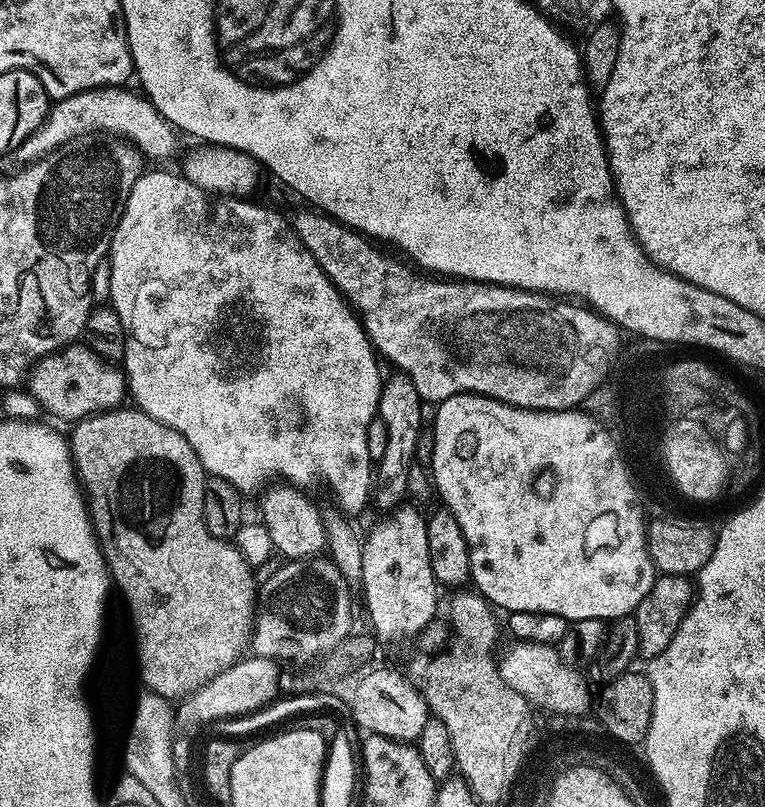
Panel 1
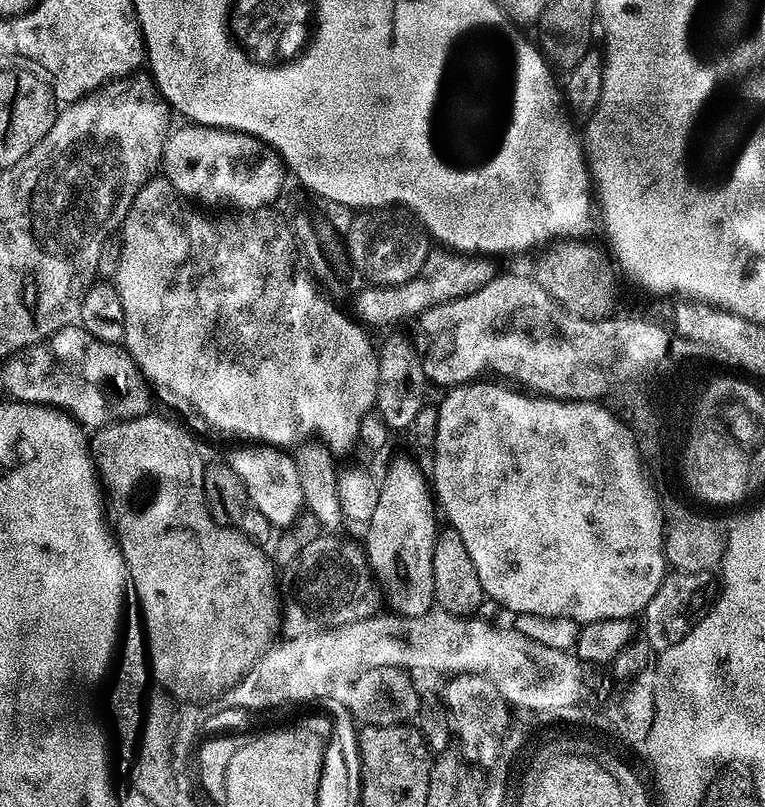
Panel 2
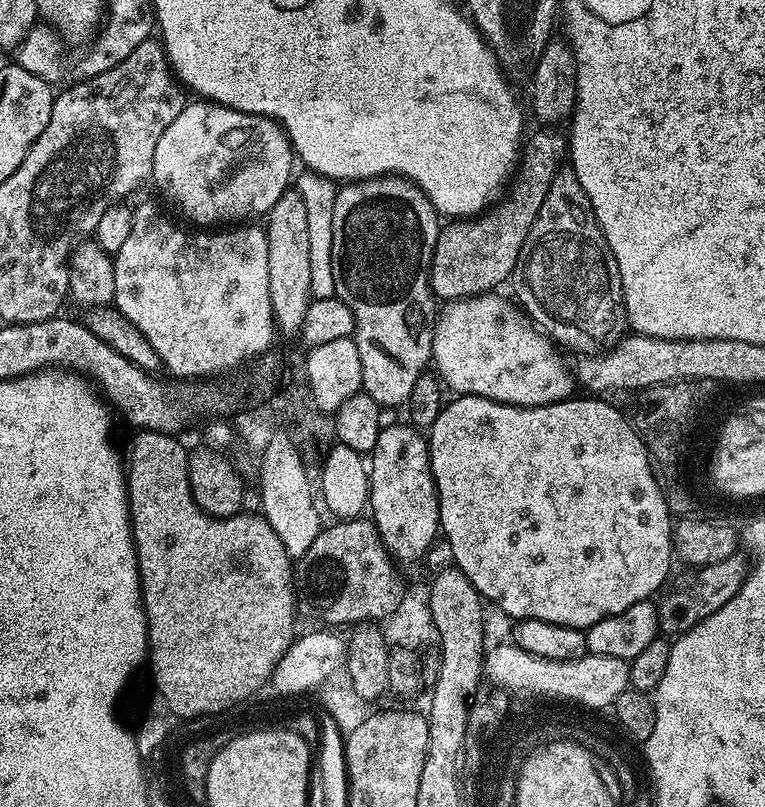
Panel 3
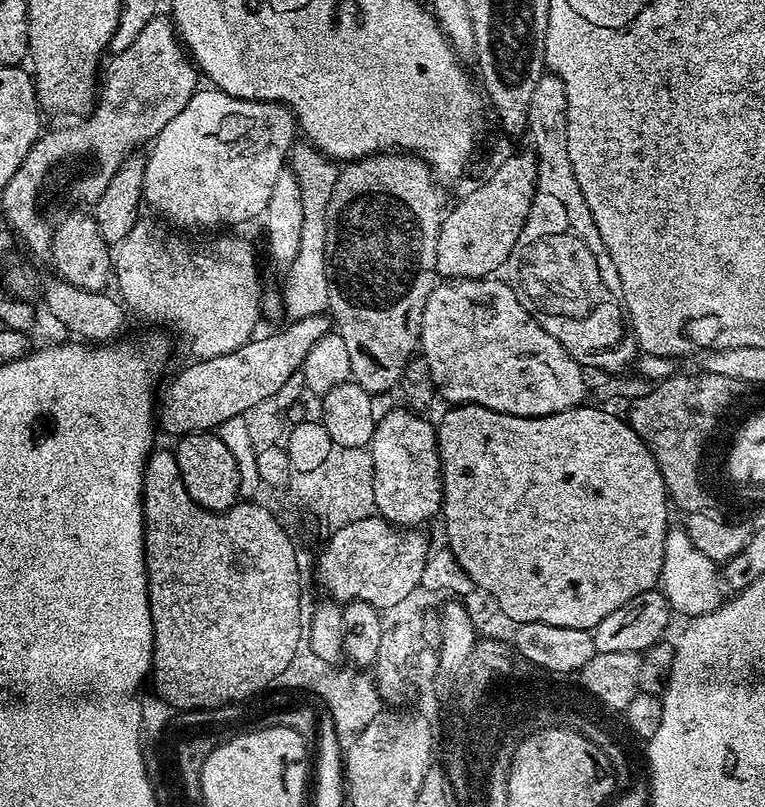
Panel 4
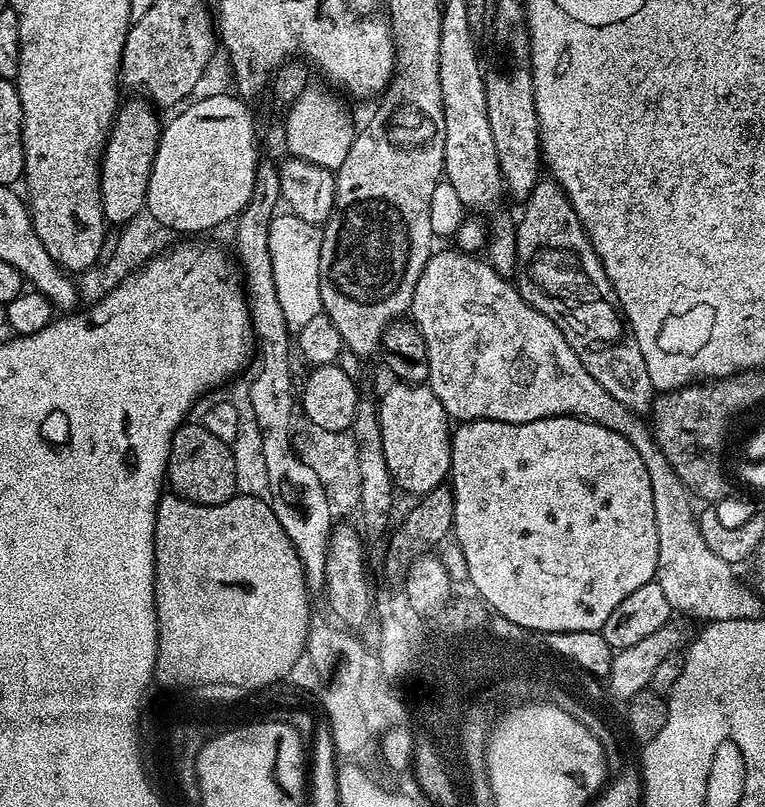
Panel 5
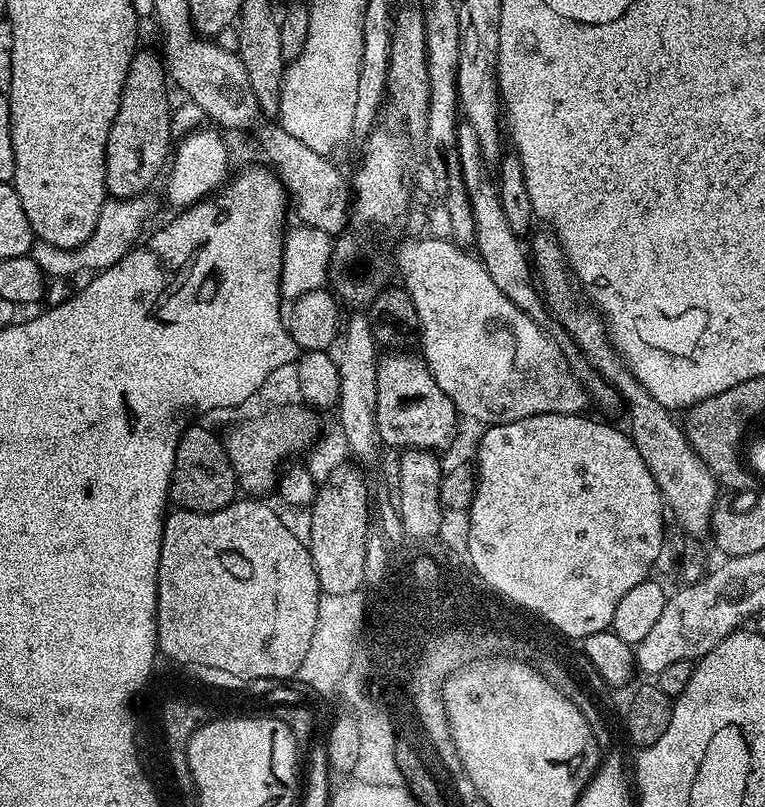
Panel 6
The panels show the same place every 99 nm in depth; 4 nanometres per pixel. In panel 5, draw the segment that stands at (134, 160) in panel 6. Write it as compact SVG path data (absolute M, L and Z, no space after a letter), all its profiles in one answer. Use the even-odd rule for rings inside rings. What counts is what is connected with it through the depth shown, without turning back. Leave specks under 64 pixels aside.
M143 98L125 99L119 105L112 130L108 133L108 141L104 144L104 154L100 162L100 193L102 194L102 210L104 219L109 225L121 226L131 224L137 219L139 212L145 211L148 203L148 187L150 186L150 170L154 166L154 154L158 150L162 120L159 120L157 109Z

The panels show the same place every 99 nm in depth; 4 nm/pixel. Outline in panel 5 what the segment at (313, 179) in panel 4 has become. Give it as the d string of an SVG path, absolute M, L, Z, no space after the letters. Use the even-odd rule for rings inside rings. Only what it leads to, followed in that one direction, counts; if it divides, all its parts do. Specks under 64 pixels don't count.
M309 86L287 109L288 117L282 123L286 130L288 156L297 160L314 162L314 166L337 169L342 166L352 145L354 127L348 112L332 96L320 88ZM295 218L277 219L271 225L270 262L274 266L274 286L278 290L278 302L286 317L289 333L297 334L312 318L322 312L320 303L320 255L322 231L317 225Z

